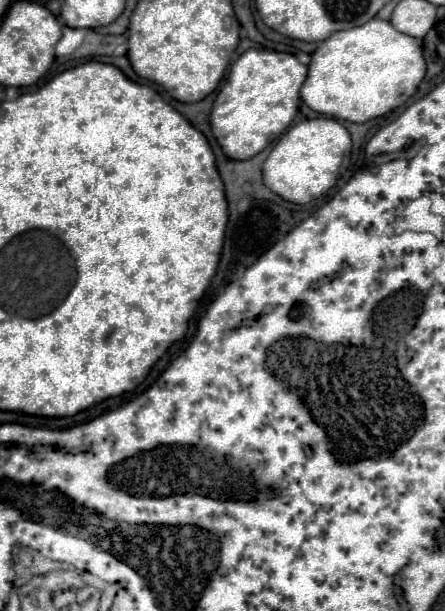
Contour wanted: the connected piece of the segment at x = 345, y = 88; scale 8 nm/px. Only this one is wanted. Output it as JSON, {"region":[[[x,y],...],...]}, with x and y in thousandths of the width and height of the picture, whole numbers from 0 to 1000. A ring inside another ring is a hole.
{"region":[[[840,28],[813,44],[755,51],[715,74],[715,80],[701,87],[701,100],[692,106],[692,129],[674,146],[674,159],[710,185],[787,201],[822,201],[912,170],[953,129],[953,119],[957,100],[948,90],[944,67],[935,61],[890,51],[881,38]]]}

